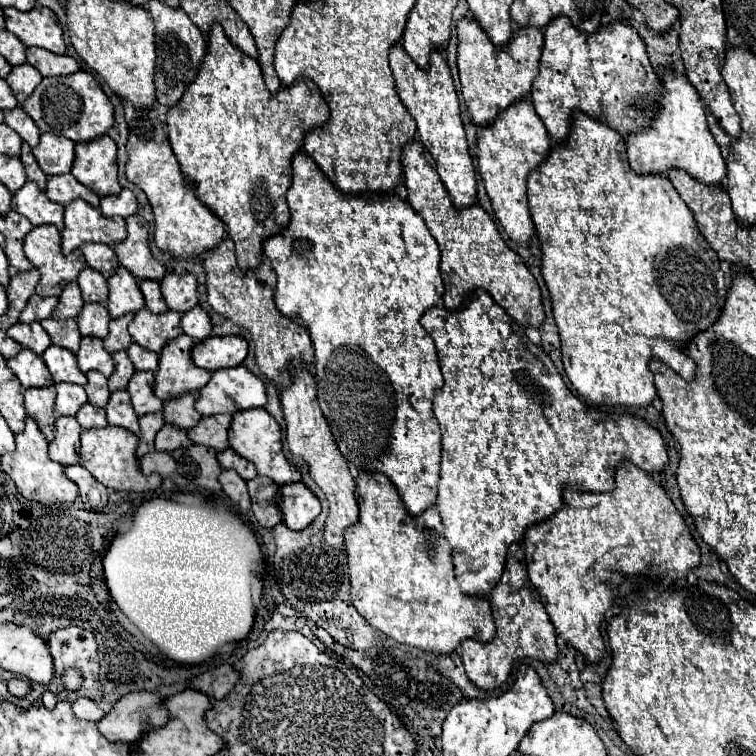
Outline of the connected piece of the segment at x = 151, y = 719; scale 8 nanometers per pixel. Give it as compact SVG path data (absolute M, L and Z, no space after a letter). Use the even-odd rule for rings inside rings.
M134 691L116 703L116 707L98 721L100 733L112 743L134 743L152 727L164 727L168 709L164 697L154 691Z

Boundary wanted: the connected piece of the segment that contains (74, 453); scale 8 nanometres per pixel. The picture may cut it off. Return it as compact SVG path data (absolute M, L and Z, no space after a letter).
M58 417L56 419L56 437L48 445L48 455L62 465L78 463L78 439L82 427L74 417Z

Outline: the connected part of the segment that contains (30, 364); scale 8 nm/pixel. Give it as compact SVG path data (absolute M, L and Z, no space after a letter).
M22 349L18 355L8 359L8 367L20 379L22 387L52 387L52 375L40 355L34 355L30 349Z

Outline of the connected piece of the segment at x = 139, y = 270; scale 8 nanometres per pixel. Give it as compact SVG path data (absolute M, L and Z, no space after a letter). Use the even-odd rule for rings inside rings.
M130 215L126 217L126 223L128 223L128 237L114 245L120 263L136 279L162 279L166 275L166 269L150 253L146 219L142 215Z

